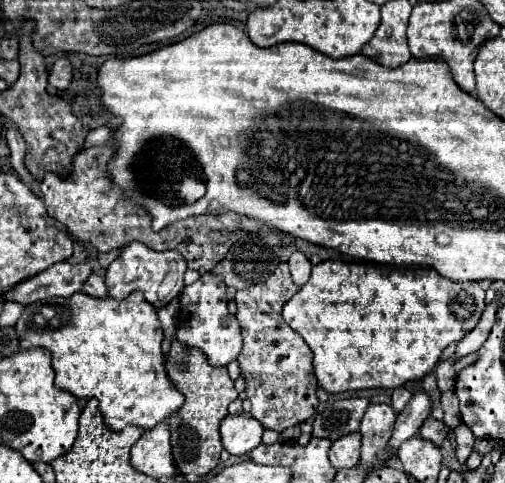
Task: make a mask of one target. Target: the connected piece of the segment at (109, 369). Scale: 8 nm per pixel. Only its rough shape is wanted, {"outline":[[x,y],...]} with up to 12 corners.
{"outline":[[142,292],[28,304],[20,348],[110,430],[184,402]]}

